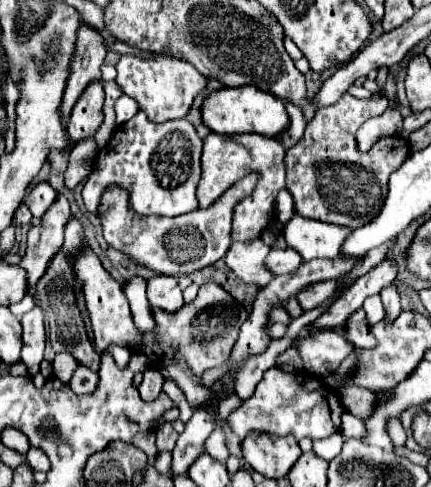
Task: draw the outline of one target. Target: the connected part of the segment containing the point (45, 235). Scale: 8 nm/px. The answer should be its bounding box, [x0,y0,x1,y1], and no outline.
[19,194,71,290]

